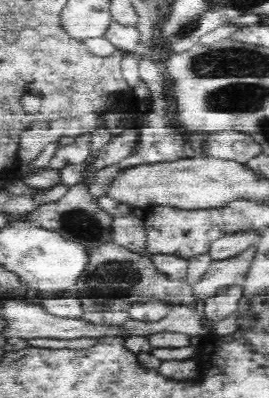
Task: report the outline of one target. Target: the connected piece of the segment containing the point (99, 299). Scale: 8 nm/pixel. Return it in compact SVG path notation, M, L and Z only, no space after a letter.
M111 240L98 248L90 248L90 262L75 288L85 303L85 310L126 310L128 305L146 302L164 302L170 306L188 305L196 307L197 297L192 285L186 280L174 278L156 267L148 254L136 252Z

